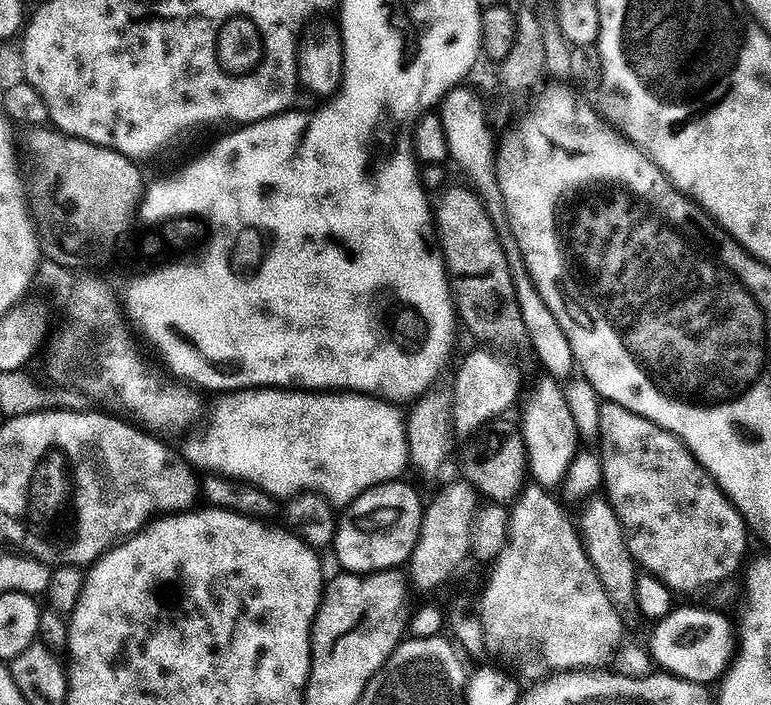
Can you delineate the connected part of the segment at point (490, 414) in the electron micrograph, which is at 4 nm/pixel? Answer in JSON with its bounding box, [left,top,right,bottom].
[452,352,524,437]

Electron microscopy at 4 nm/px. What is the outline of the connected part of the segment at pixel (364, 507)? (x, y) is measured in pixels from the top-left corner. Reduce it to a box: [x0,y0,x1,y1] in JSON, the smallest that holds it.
[334,482,426,573]

